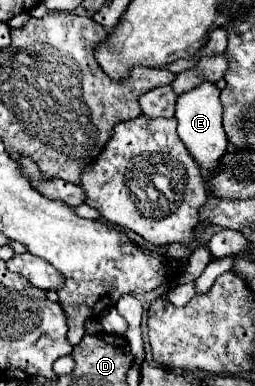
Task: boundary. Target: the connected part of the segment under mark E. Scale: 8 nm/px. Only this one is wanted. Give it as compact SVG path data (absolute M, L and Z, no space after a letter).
M200 84L188 94L178 96L176 102L176 120L178 120L178 136L194 162L200 166L202 176L210 176L218 166L220 158L226 154L226 134L222 130L222 104L220 104L220 90L214 84Z

